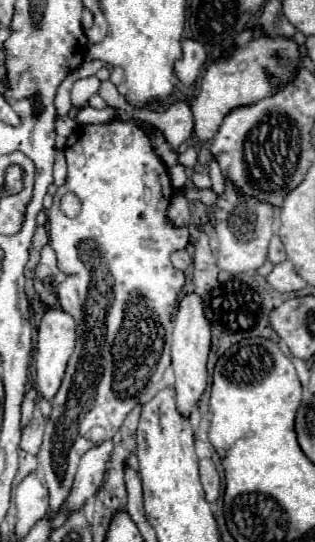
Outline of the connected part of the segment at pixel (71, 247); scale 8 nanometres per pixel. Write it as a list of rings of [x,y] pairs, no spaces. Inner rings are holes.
[[[115,118],[111,124],[99,124],[99,126],[77,126],[75,132],[69,136],[67,144],[65,144],[65,158],[67,158],[67,168],[69,168],[69,174],[67,174],[67,182],[63,186],[57,188],[57,194],[53,196],[53,206],[47,210],[47,218],[49,218],[49,246],[55,250],[57,254],[57,266],[61,272],[67,274],[67,278],[57,286],[55,290],[55,296],[61,304],[63,310],[67,310],[73,318],[75,318],[75,324],[77,324],[77,346],[75,346],[75,352],[71,354],[69,358],[69,364],[67,364],[67,372],[65,372],[65,378],[63,378],[63,384],[59,388],[59,392],[55,394],[55,398],[51,400],[53,404],[53,412],[51,412],[51,418],[47,420],[45,424],[45,436],[43,436],[43,444],[41,444],[41,450],[37,454],[37,460],[39,460],[39,468],[41,468],[41,474],[47,482],[47,488],[49,488],[49,514],[47,518],[53,518],[57,516],[57,512],[63,508],[65,500],[69,498],[71,494],[71,488],[73,488],[73,480],[75,480],[75,472],[77,472],[77,466],[79,466],[79,458],[89,450],[91,440],[87,438],[87,434],[99,426],[105,430],[103,434],[103,440],[109,440],[113,438],[113,434],[121,428],[125,416],[141,402],[147,400],[147,396],[155,390],[155,386],[161,382],[165,370],[169,368],[171,364],[171,354],[169,354],[169,346],[171,346],[171,330],[173,330],[173,312],[175,312],[175,306],[177,306],[177,296],[185,284],[185,276],[183,272],[179,272],[173,264],[171,264],[171,254],[175,250],[181,250],[181,248],[187,248],[189,244],[189,230],[185,226],[177,228],[177,226],[169,226],[167,222],[167,206],[171,202],[171,196],[173,196],[173,184],[171,184],[171,178],[169,178],[169,170],[167,166],[161,162],[161,158],[155,154],[155,148],[153,148],[153,142],[151,142],[151,132],[153,132],[153,124],[149,122],[133,122],[133,120],[121,120],[121,118]],[[67,192],[73,192],[75,196],[79,196],[81,200],[81,214],[75,216],[75,218],[67,218],[61,210],[59,210],[59,200],[63,194]]]

